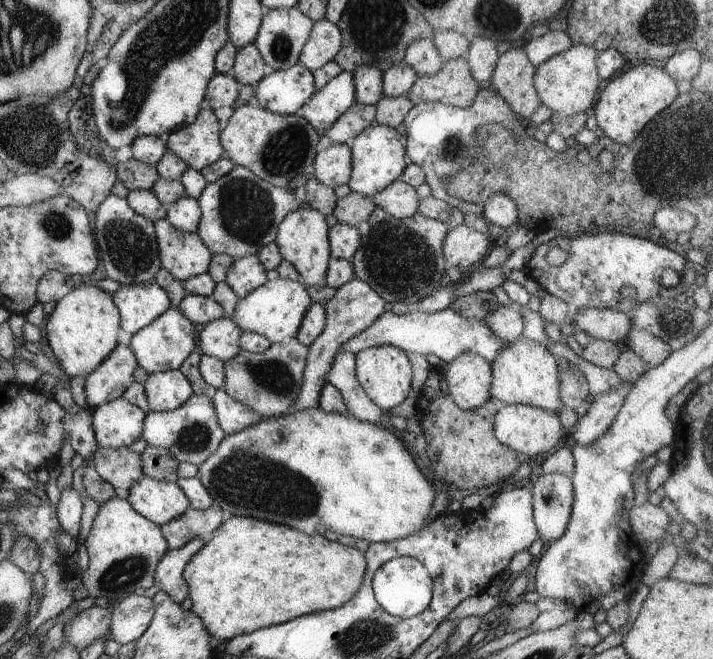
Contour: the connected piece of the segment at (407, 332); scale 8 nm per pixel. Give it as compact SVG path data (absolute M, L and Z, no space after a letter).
M448 307L430 314L416 311L397 315L391 310L386 310L368 328L344 342L340 351L347 350L356 354L370 347L388 345L424 356L434 354L448 363L459 354L470 351L479 354L491 363L507 344L501 341L488 326L482 324L482 321L460 316L454 312L454 309Z

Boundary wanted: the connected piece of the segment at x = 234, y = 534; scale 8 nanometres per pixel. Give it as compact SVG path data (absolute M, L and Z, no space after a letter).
M232 515L223 522L208 542L190 559L184 576L192 600L191 610L204 623L213 638L224 642L260 628L279 625L299 616L337 609L352 600L366 574L365 553L326 539L306 536L296 528L252 517Z

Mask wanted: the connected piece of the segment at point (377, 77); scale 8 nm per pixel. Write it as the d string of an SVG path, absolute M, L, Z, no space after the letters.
M361 65L353 72L356 102L375 105L383 97L383 72L372 65Z

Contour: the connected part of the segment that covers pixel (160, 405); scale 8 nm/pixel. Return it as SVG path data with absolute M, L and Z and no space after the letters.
M180 369L149 374L145 395L151 411L171 411L194 394L190 381Z

